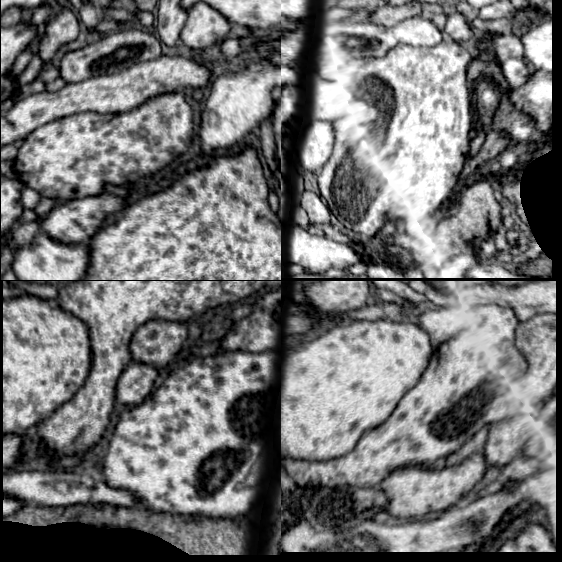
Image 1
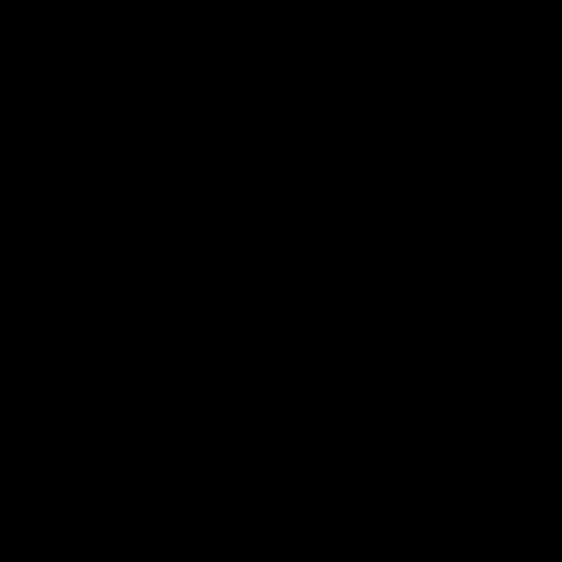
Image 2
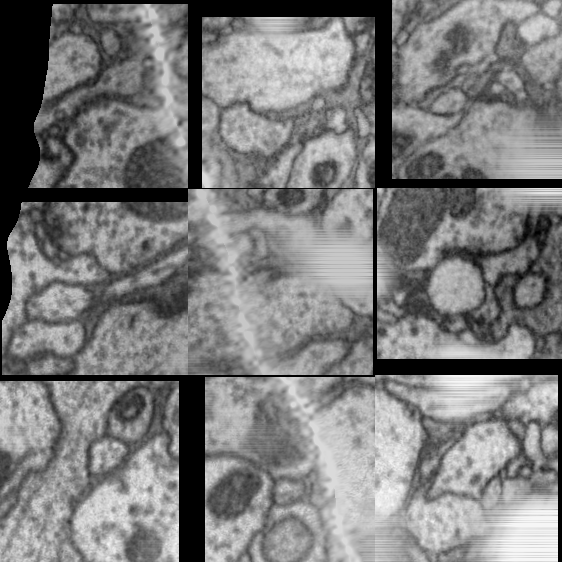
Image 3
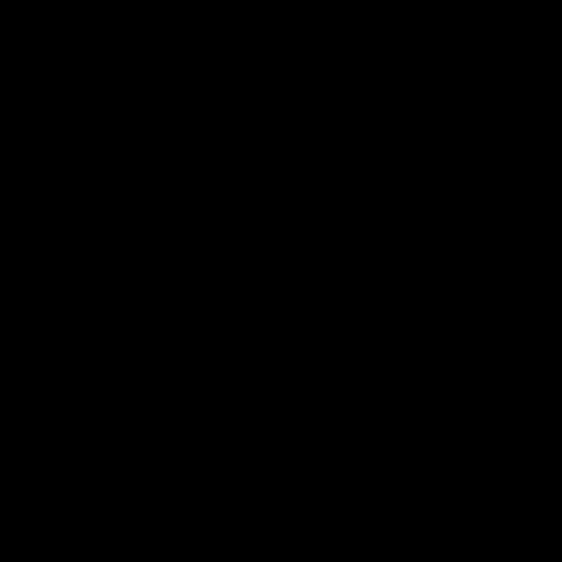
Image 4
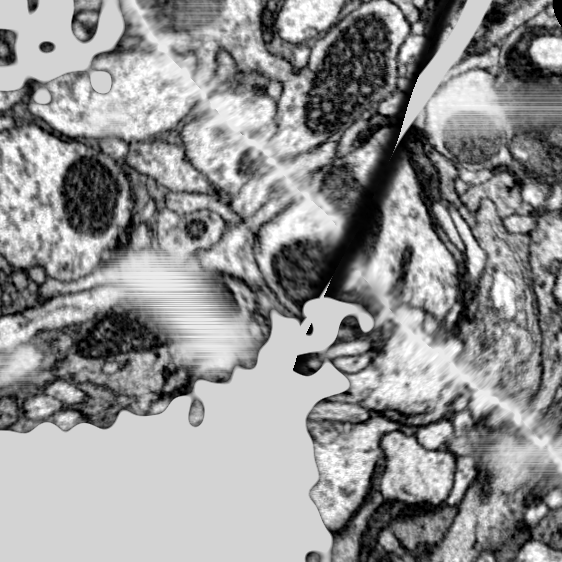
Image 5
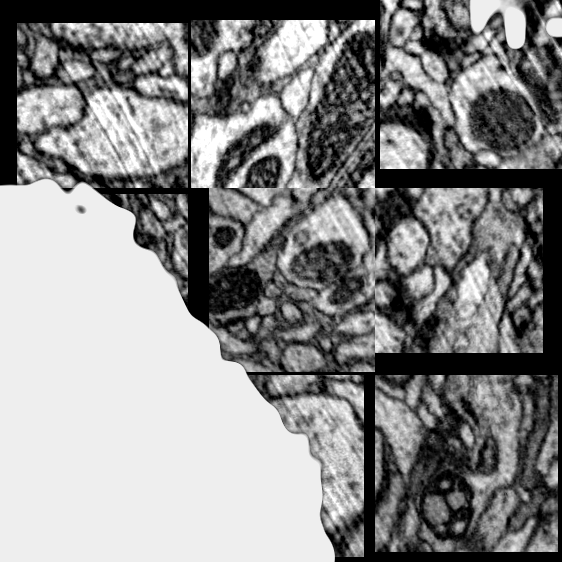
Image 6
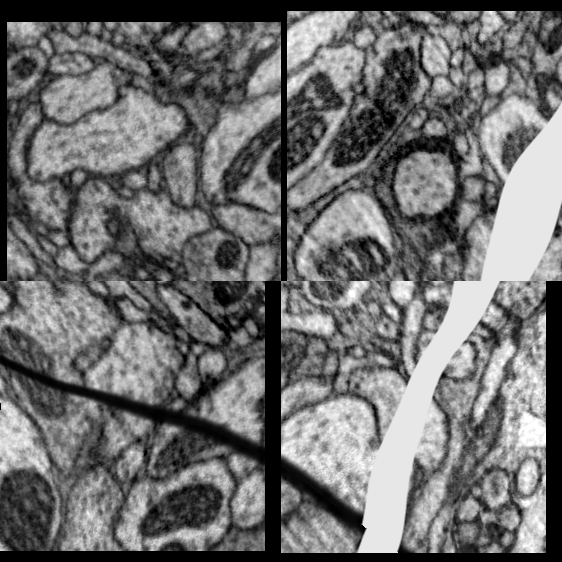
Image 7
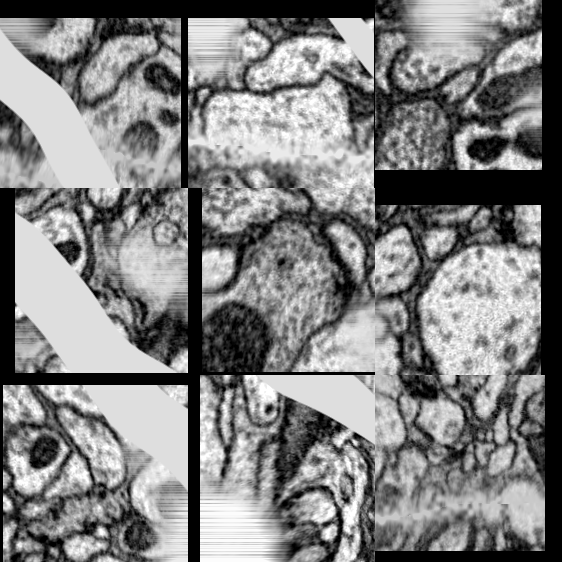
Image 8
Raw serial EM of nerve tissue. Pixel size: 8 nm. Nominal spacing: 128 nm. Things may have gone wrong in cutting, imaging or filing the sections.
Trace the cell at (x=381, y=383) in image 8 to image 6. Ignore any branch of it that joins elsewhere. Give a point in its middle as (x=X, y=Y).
(x=294, y=97)

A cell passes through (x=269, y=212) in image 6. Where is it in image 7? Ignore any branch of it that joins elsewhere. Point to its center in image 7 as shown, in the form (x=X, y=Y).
(x=261, y=273)

